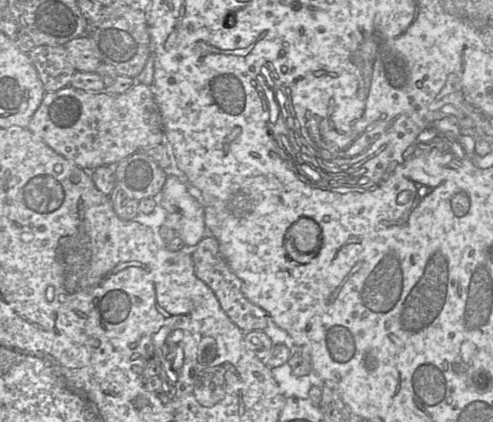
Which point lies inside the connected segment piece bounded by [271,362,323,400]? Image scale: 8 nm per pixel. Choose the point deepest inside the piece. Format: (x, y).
(290, 385)

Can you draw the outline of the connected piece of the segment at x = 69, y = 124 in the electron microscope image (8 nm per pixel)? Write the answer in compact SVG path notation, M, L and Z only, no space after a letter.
M137 83L123 94L111 94L105 89L84 91L68 85L55 92L45 92L27 128L51 149L85 171L99 166L115 166L124 158L164 142L162 118L151 86Z

